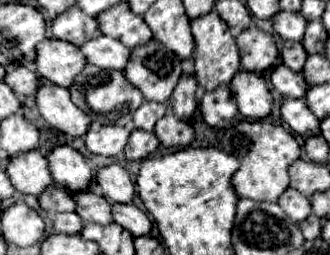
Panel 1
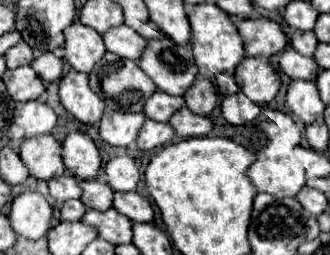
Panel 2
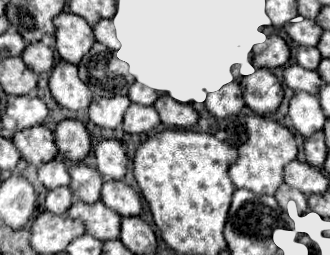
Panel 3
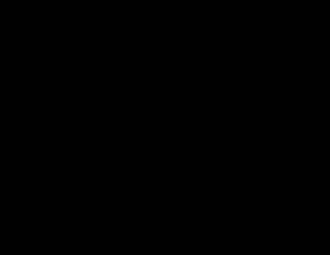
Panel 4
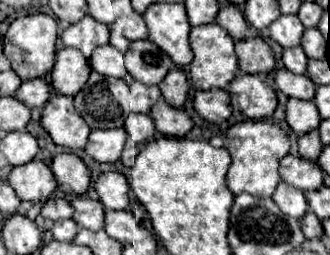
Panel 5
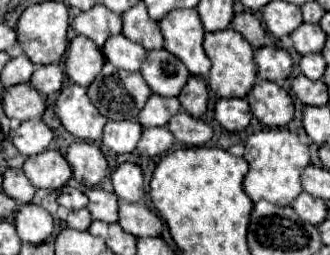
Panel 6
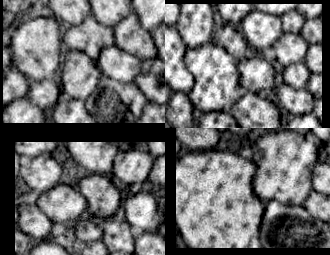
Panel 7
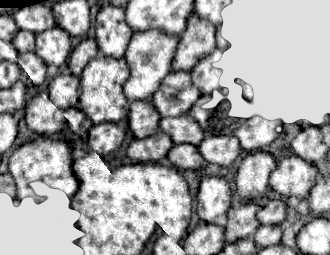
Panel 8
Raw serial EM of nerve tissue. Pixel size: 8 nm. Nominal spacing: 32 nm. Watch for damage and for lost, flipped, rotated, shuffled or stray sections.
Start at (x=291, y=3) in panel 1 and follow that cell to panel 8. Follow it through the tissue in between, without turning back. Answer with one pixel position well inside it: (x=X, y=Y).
(x=24, y=43)

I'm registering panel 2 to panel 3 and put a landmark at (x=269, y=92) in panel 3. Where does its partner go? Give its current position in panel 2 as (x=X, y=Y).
(x=267, y=83)

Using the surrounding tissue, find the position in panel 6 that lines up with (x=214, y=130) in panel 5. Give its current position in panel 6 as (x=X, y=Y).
(x=232, y=138)

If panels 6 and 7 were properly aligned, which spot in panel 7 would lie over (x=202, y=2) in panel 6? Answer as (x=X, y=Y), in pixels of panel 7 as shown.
(x=180, y=17)

